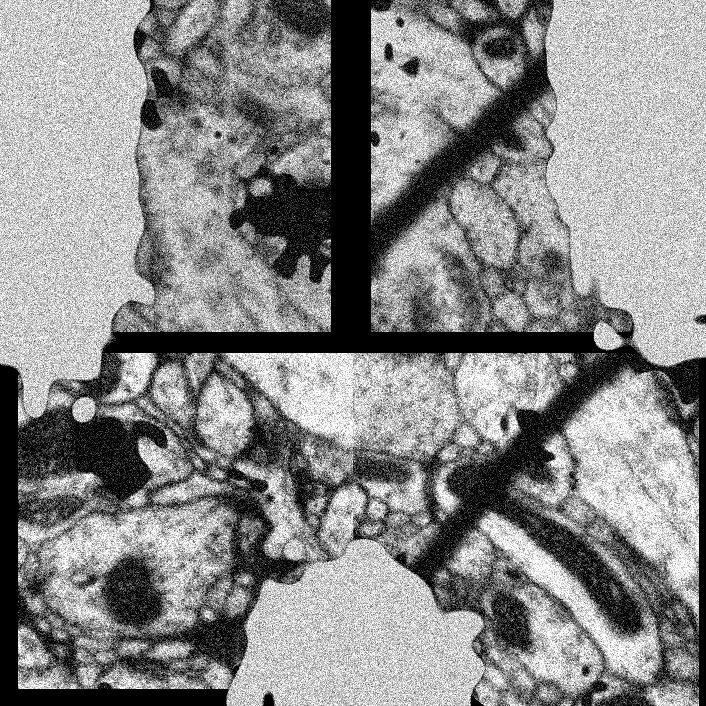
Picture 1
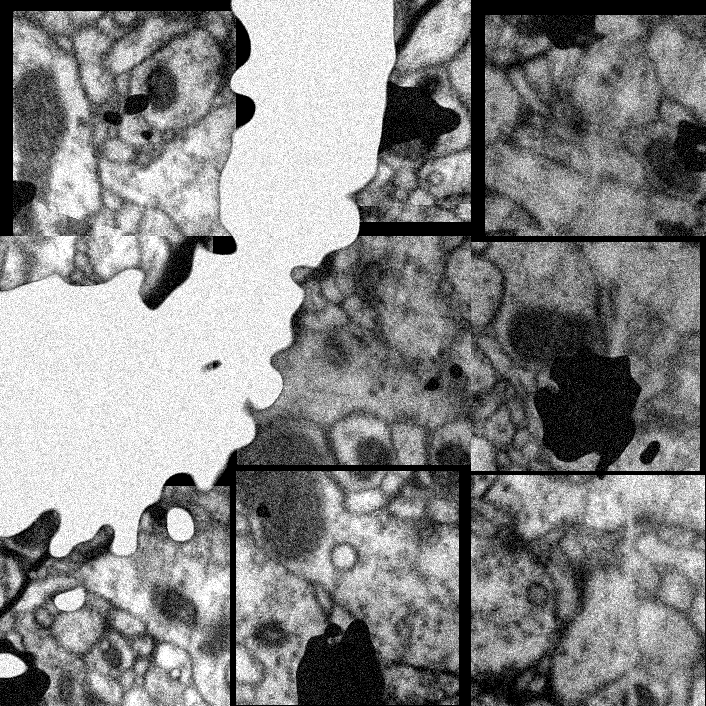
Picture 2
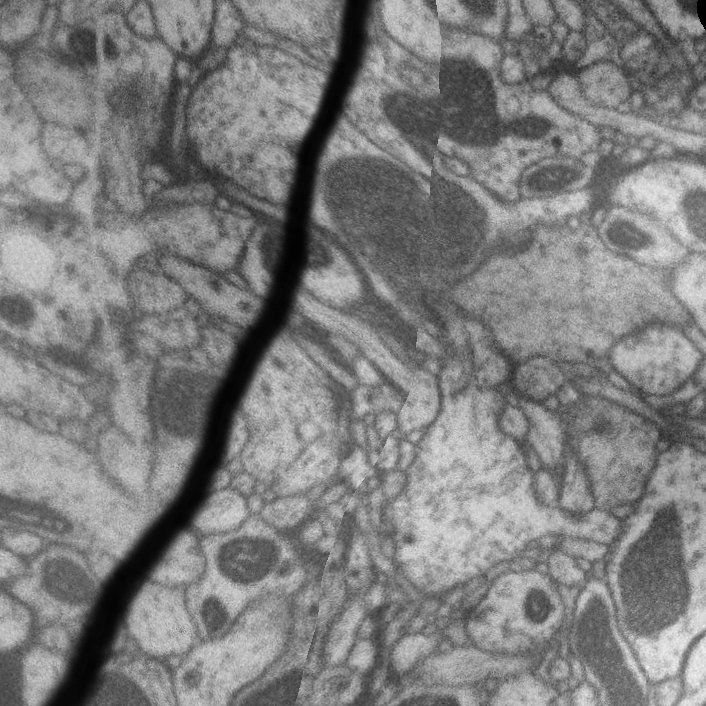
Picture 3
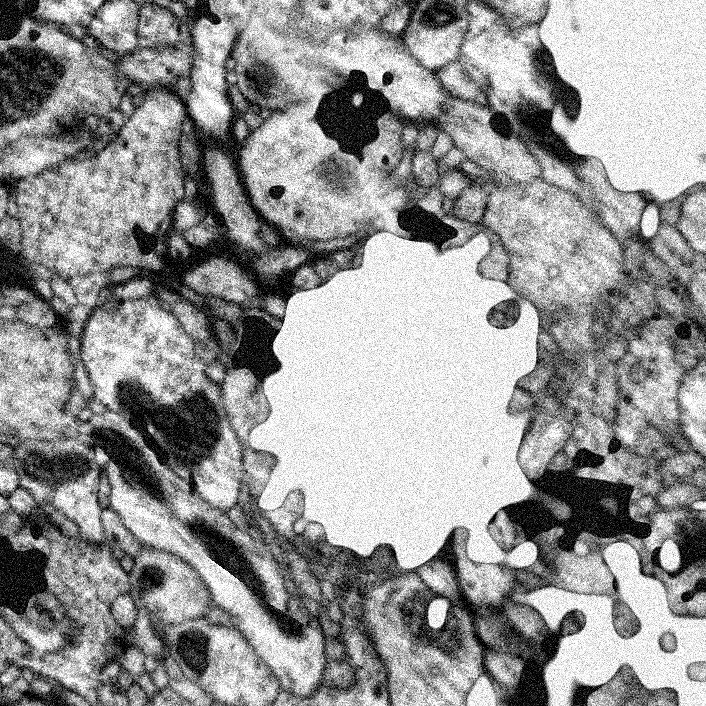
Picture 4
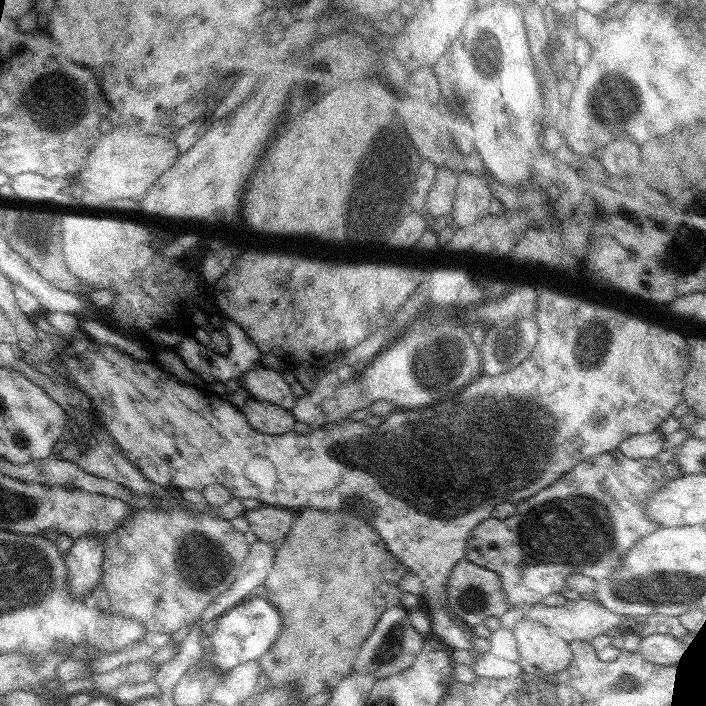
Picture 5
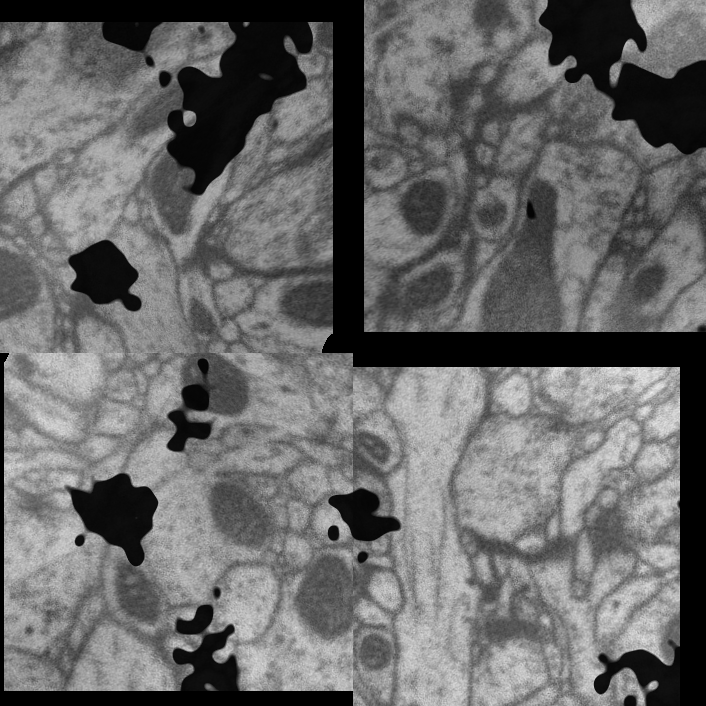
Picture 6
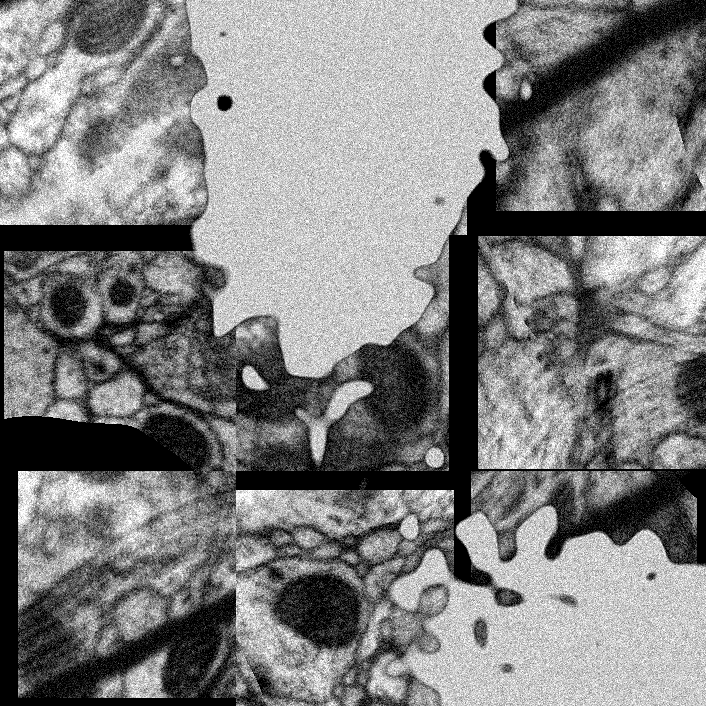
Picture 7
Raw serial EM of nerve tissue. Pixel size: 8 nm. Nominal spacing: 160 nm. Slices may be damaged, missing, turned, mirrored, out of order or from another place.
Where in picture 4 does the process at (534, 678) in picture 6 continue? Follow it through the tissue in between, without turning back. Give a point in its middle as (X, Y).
(158, 28)

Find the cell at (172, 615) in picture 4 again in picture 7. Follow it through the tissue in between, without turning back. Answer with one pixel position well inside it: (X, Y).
(170, 273)

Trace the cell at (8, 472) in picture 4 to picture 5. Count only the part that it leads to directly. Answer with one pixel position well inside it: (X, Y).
(394, 703)

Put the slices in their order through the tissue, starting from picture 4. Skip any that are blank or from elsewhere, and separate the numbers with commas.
4, 1, 6, 7, 5, 3, 2

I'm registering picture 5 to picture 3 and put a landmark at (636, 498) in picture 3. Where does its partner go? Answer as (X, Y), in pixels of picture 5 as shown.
(115, 580)

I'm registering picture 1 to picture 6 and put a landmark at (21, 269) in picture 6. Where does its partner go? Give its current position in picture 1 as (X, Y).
(126, 626)

